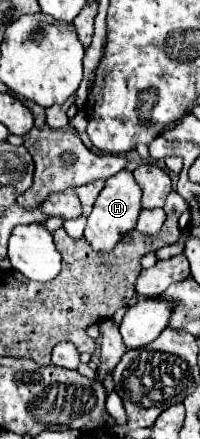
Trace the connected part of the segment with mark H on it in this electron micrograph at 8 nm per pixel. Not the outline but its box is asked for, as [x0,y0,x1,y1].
[84,170,142,252]

